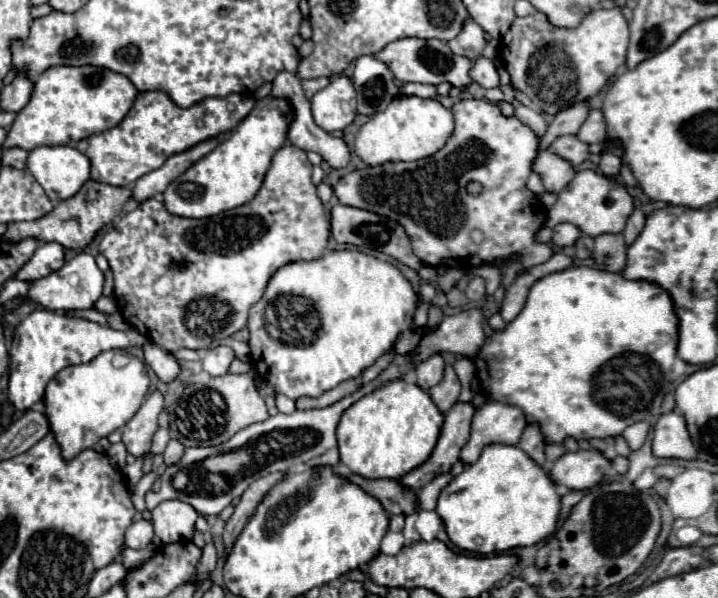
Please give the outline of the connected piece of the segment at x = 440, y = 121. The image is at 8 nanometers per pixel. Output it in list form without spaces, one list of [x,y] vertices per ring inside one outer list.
[[[397,96],[391,100],[387,110],[369,118],[357,138],[355,138],[355,154],[369,166],[381,166],[385,162],[399,160],[421,160],[439,152],[447,138],[453,134],[453,114],[437,100],[425,100],[417,96]]]

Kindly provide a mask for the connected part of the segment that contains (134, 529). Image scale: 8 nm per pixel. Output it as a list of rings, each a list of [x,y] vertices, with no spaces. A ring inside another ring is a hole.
[[[147,520],[133,522],[125,532],[125,546],[129,548],[147,548],[153,542],[153,526]]]

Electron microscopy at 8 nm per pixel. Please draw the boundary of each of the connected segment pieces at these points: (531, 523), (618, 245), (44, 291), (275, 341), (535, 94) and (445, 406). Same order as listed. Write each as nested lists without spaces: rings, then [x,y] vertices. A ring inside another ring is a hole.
[[[487,446],[477,462],[465,466],[465,470],[455,476],[441,492],[435,512],[445,522],[445,530],[451,538],[451,542],[467,552],[477,554],[493,554],[493,552],[505,552],[519,546],[535,546],[543,538],[549,538],[559,520],[561,510],[561,496],[557,492],[555,482],[551,482],[551,476],[545,468],[541,468],[533,458],[527,458],[523,450],[517,446]]]
[[[599,234],[595,238],[595,250],[593,250],[595,268],[621,272],[625,268],[625,252],[627,246],[623,242],[623,234]]]
[[[77,254],[73,260],[65,262],[65,266],[47,278],[31,282],[31,290],[27,294],[29,300],[39,302],[47,310],[61,310],[67,312],[71,308],[93,308],[97,298],[103,294],[105,286],[105,274],[97,268],[91,254]]]
[[[333,250],[333,252],[325,252],[321,258],[311,260],[311,262],[289,262],[283,268],[279,268],[275,272],[275,276],[269,280],[267,290],[263,294],[263,298],[251,308],[249,312],[249,348],[251,348],[251,364],[257,370],[257,374],[271,382],[279,394],[285,394],[289,398],[301,398],[301,396],[311,396],[317,398],[323,392],[335,388],[339,382],[347,380],[347,378],[357,378],[367,366],[371,366],[375,362],[375,358],[379,358],[379,354],[387,354],[387,350],[391,350],[391,346],[395,346],[395,338],[399,338],[399,334],[403,334],[403,330],[409,330],[413,324],[413,314],[417,308],[417,292],[413,290],[411,282],[399,272],[397,266],[383,262],[375,256],[369,256],[365,252],[359,250]]]
[[[621,8],[589,12],[577,28],[557,28],[543,12],[515,18],[499,44],[499,60],[511,76],[511,86],[527,94],[545,114],[593,98],[625,62],[629,44],[627,20]]]
[[[445,366],[443,380],[429,390],[433,402],[439,406],[441,412],[447,412],[459,400],[459,392],[461,392],[461,382],[459,382],[453,366]]]

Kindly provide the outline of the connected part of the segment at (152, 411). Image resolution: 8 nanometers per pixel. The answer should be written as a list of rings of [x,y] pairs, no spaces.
[[[151,392],[141,404],[139,412],[123,426],[123,442],[129,454],[143,456],[149,452],[153,432],[157,430],[157,418],[165,408],[163,400],[165,398],[161,392]]]

